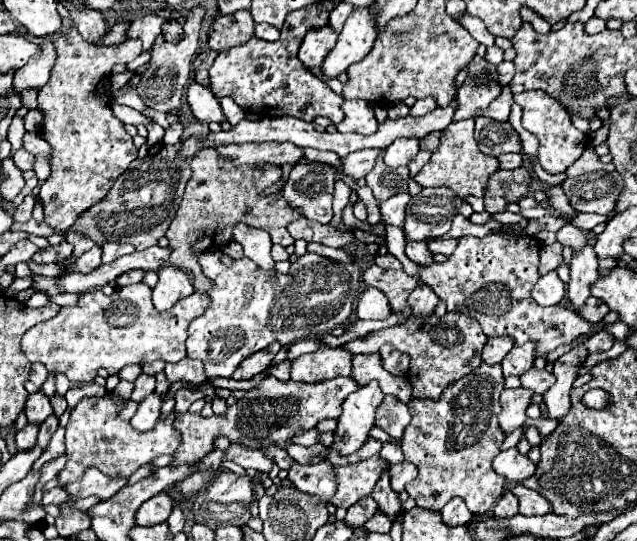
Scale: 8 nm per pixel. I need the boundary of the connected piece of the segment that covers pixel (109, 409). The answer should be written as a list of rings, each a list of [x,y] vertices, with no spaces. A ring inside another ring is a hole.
[[[107,394],[107,396],[89,396],[83,398],[71,412],[67,432],[65,432],[65,444],[67,444],[67,464],[59,472],[57,480],[59,484],[67,484],[71,480],[77,480],[83,474],[83,468],[95,466],[101,472],[109,476],[123,476],[129,478],[139,466],[147,464],[149,460],[161,456],[161,454],[173,454],[181,442],[181,434],[175,430],[173,422],[177,412],[173,410],[167,418],[159,418],[153,430],[139,432],[131,428],[129,422],[125,422],[119,412],[125,408],[121,396]]]

